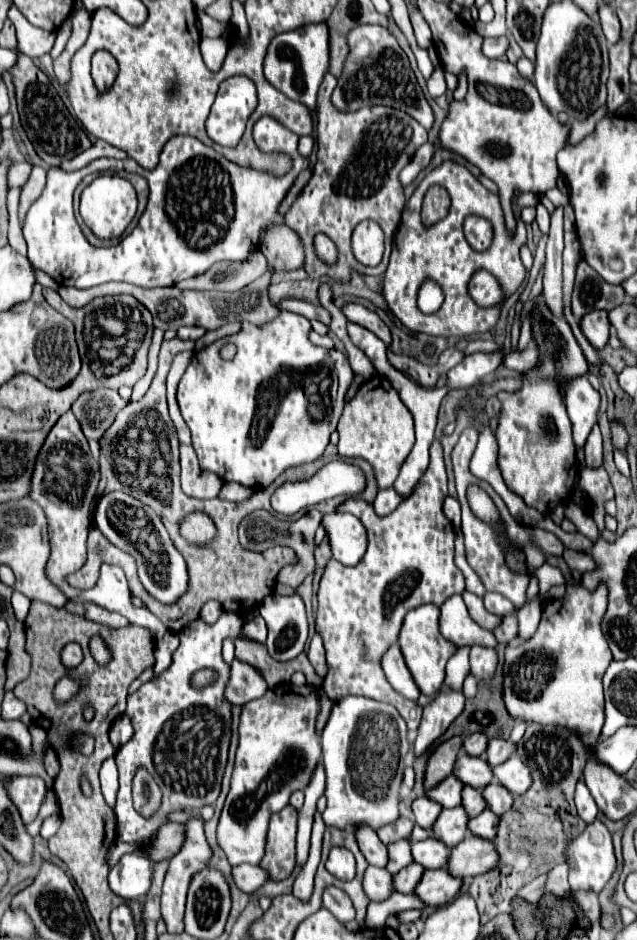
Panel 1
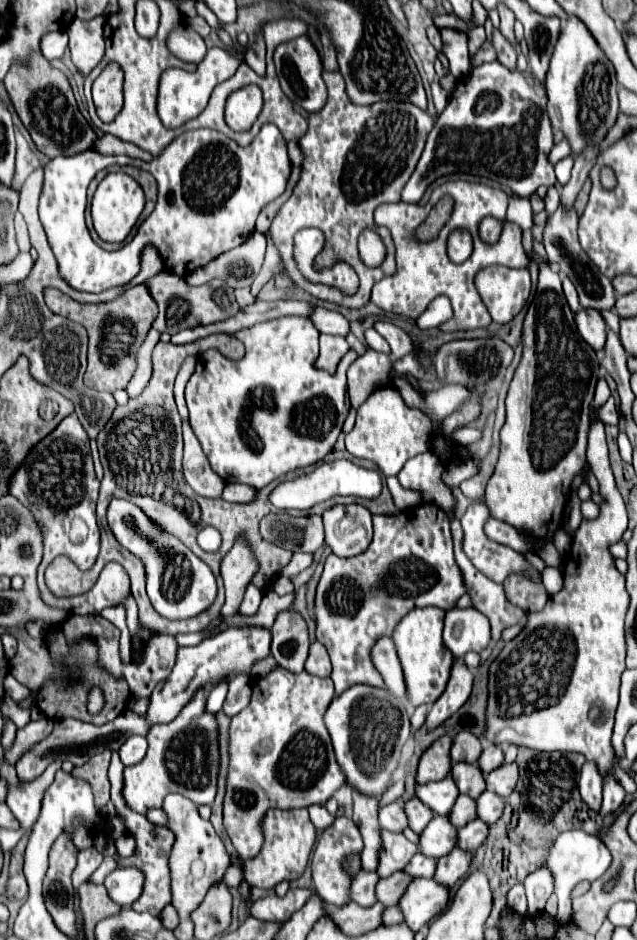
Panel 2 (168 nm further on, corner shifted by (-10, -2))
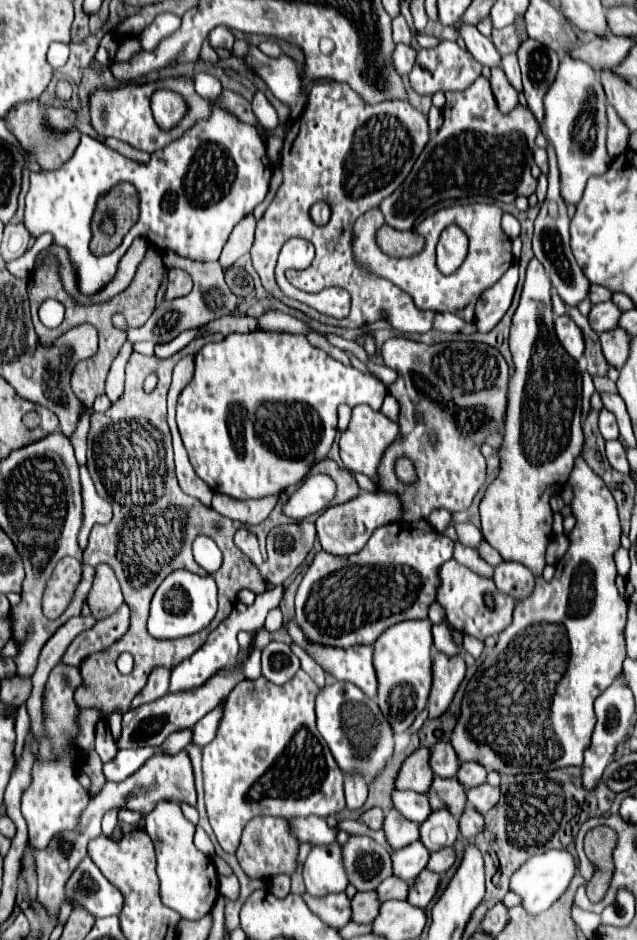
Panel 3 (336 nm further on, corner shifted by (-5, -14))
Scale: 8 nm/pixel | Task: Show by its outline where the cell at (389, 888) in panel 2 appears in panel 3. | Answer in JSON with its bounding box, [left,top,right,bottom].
[351,891,381,923]

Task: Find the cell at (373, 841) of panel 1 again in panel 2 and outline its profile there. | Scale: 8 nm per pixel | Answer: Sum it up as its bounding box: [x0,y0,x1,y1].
[354,791,380,871]

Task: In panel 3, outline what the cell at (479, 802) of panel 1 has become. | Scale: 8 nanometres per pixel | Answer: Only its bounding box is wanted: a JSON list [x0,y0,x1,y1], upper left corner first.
[423,811,459,851]

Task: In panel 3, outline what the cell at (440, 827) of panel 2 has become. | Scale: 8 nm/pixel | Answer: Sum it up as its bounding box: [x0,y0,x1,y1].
[393,841,431,883]

